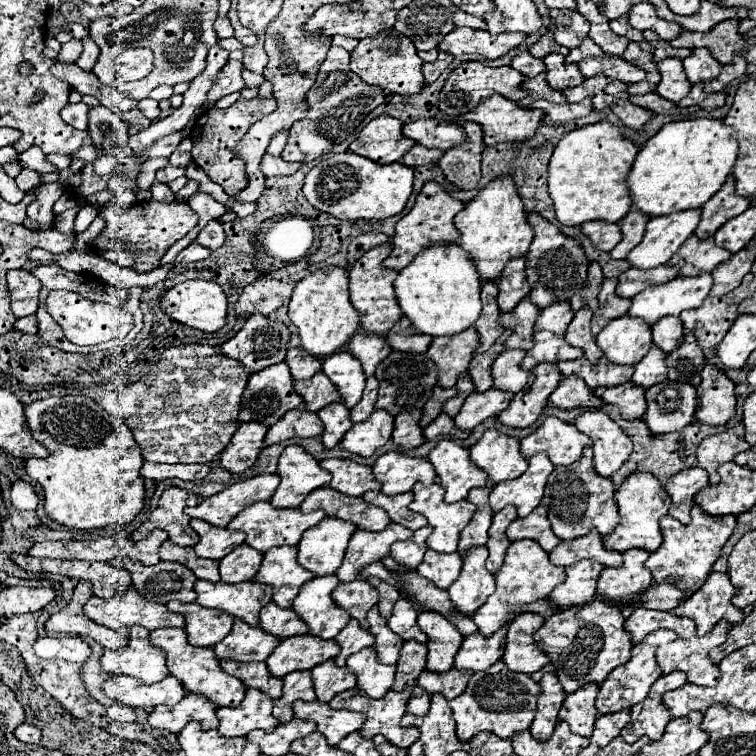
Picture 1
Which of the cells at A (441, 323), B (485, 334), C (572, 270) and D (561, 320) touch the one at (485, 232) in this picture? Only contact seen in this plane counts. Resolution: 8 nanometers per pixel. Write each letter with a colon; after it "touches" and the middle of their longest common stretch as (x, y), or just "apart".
A: touches (471, 261)
B: touches (489, 281)
C: touches (533, 234)
D: apart

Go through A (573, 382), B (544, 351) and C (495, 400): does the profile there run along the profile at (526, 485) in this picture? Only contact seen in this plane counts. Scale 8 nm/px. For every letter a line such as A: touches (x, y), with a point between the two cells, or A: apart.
A: apart
B: apart
C: apart

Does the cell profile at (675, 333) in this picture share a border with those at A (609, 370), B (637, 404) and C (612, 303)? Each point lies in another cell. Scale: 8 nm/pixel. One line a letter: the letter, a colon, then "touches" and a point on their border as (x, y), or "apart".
A: apart
B: apart
C: apart

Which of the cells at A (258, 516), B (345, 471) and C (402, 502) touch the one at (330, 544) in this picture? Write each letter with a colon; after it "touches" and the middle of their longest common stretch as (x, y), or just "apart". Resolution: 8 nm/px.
A: touches (308, 529)
B: apart
C: apart

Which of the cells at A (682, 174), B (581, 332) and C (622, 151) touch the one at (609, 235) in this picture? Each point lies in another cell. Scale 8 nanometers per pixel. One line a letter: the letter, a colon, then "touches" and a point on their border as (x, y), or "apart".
A: apart
B: apart
C: touches (601, 220)

